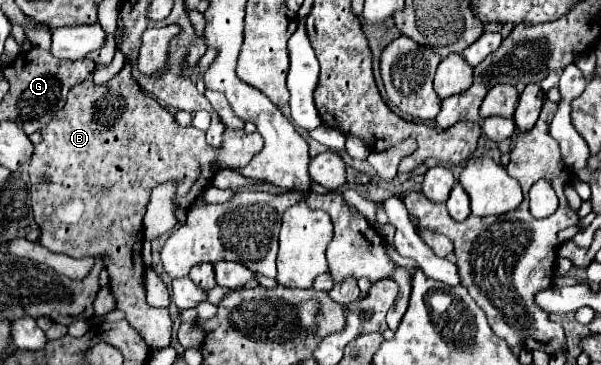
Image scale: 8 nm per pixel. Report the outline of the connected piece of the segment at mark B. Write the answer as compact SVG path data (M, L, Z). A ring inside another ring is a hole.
M129 63L119 71L109 83L95 85L91 79L75 85L69 91L65 107L41 129L41 143L35 145L33 157L29 161L29 177L33 183L31 189L31 209L33 219L41 229L39 243L55 253L65 253L71 257L97 255L103 257L105 268L111 277L111 293L117 299L117 309L125 313L125 319L145 337L149 347L165 349L171 339L171 317L167 309L149 307L145 301L143 271L145 263L141 259L141 241L143 241L143 215L149 203L151 189L167 181L179 181L179 199L177 199L177 219L185 223L187 207L203 193L213 181L213 163L219 159L227 169L245 167L253 155L263 149L263 137L259 133L245 133L245 129L227 129L223 135L223 147L213 149L205 143L205 131L195 129L193 125L181 127L175 117L151 97L141 93L141 87L131 77ZM49 175L49 183L41 183L41 177ZM71 201L81 205L79 213L75 207L67 207Z

